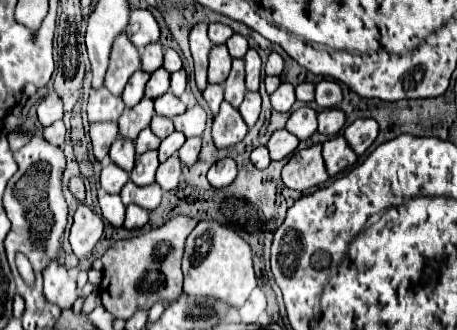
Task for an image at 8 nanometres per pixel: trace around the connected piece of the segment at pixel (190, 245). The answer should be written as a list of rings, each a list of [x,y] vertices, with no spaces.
[[[193,228],[193,232],[185,242],[183,274],[185,274],[183,286],[185,294],[211,296],[227,302],[233,308],[243,306],[253,288],[257,286],[251,248],[231,228]]]

